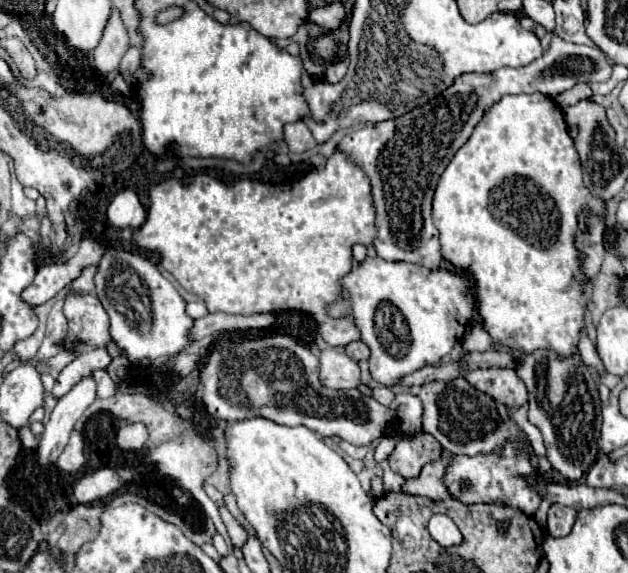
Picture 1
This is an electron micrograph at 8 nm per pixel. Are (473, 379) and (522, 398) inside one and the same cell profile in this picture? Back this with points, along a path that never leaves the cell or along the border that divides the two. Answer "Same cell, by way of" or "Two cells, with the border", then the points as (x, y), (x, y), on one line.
Same cell, by way of (504, 375)

